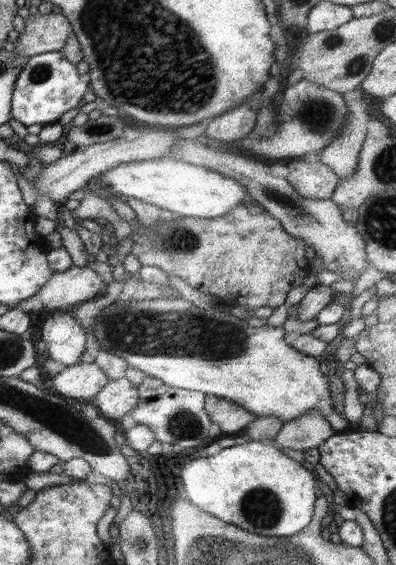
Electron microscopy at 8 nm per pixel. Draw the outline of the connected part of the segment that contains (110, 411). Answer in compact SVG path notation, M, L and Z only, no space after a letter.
M124 377L108 380L97 394L93 406L104 419L120 419L137 405L139 392Z

